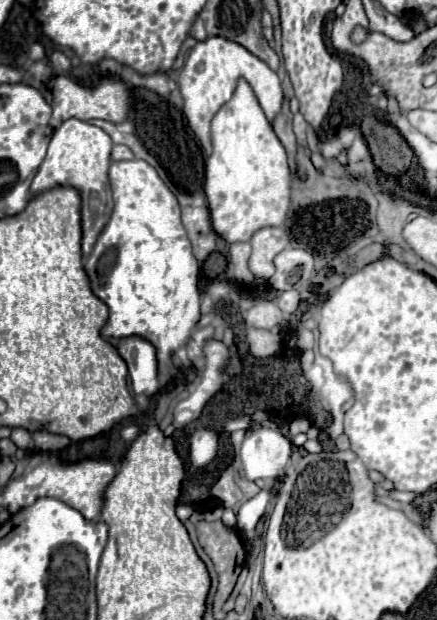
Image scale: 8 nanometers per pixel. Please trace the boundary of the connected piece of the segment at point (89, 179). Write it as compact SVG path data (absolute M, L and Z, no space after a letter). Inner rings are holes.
M67 119L61 127L55 129L49 151L45 155L45 161L37 169L37 175L31 183L31 197L41 195L45 191L51 191L55 187L73 187L81 195L81 229L83 229L83 255L91 253L91 247L95 245L95 239L99 239L99 231L103 231L103 223L111 217L113 197L111 197L111 185L109 185L109 165L111 165L111 137L85 121L79 119Z

